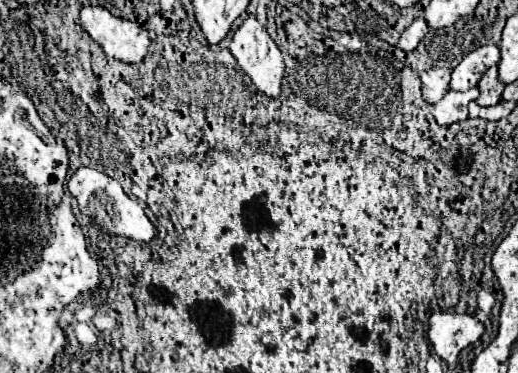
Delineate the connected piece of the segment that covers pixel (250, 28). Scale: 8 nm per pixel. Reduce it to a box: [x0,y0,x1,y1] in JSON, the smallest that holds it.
[229,16,283,98]

